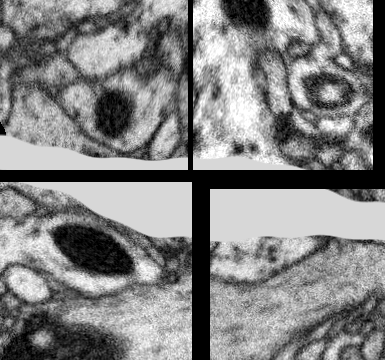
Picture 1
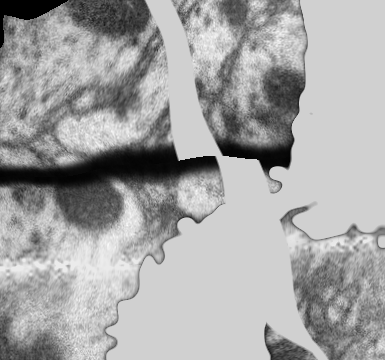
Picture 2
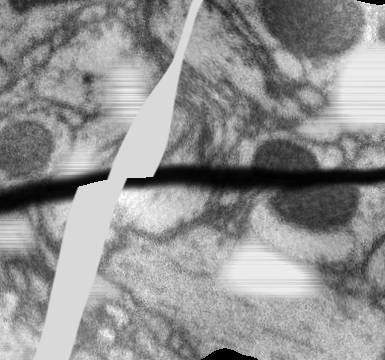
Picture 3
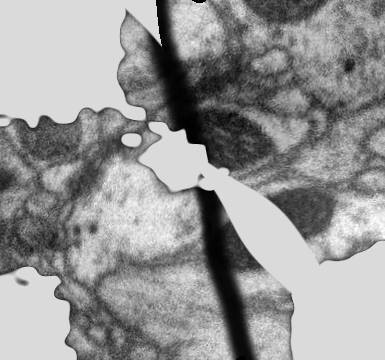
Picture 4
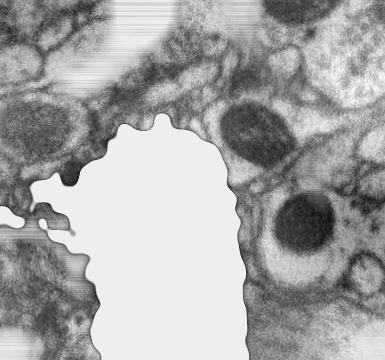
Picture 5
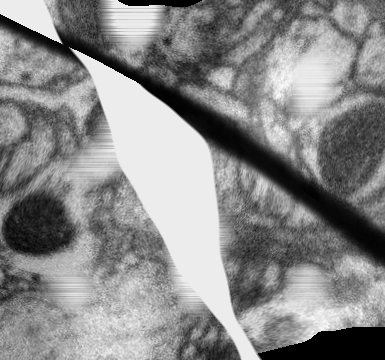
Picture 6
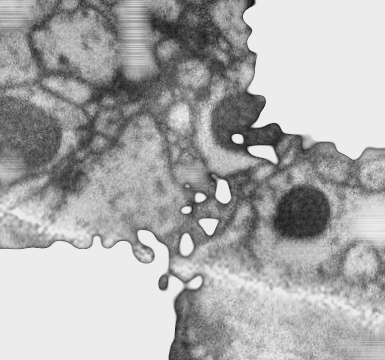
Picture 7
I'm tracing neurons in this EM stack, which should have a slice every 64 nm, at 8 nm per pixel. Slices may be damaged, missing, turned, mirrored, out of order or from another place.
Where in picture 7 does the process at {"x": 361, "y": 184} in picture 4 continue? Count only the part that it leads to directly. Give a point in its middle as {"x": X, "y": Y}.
{"x": 378, "y": 176}

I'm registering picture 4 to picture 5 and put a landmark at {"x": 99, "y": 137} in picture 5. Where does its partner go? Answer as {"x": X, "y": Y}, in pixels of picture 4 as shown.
{"x": 113, "y": 134}

